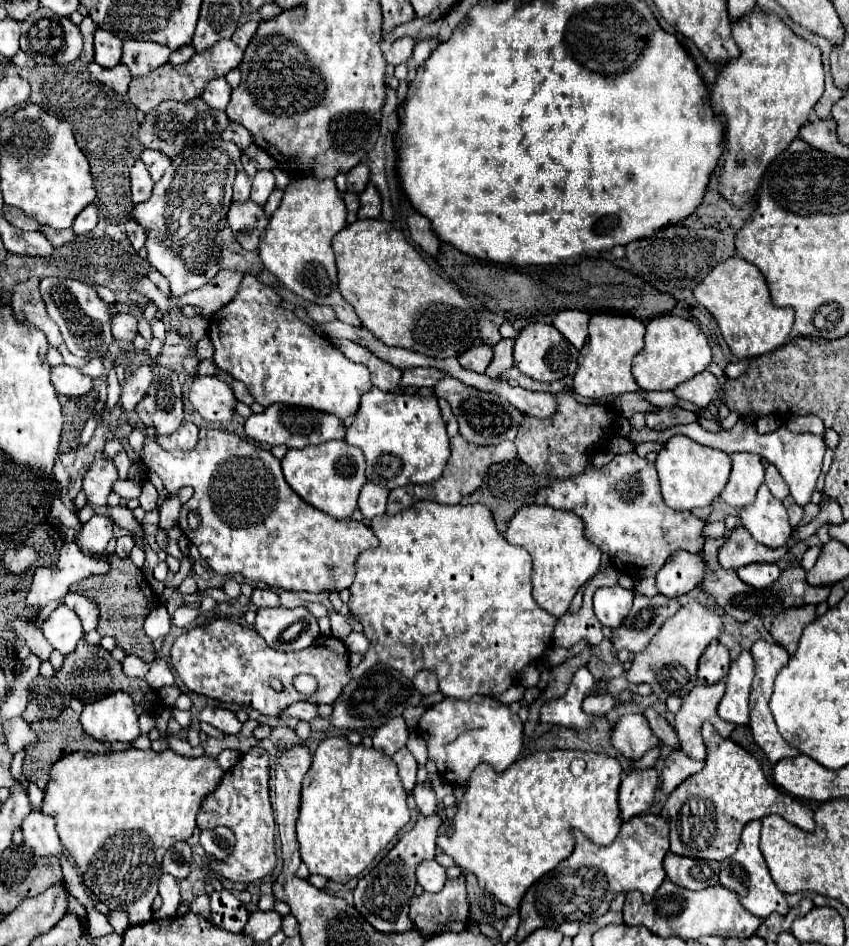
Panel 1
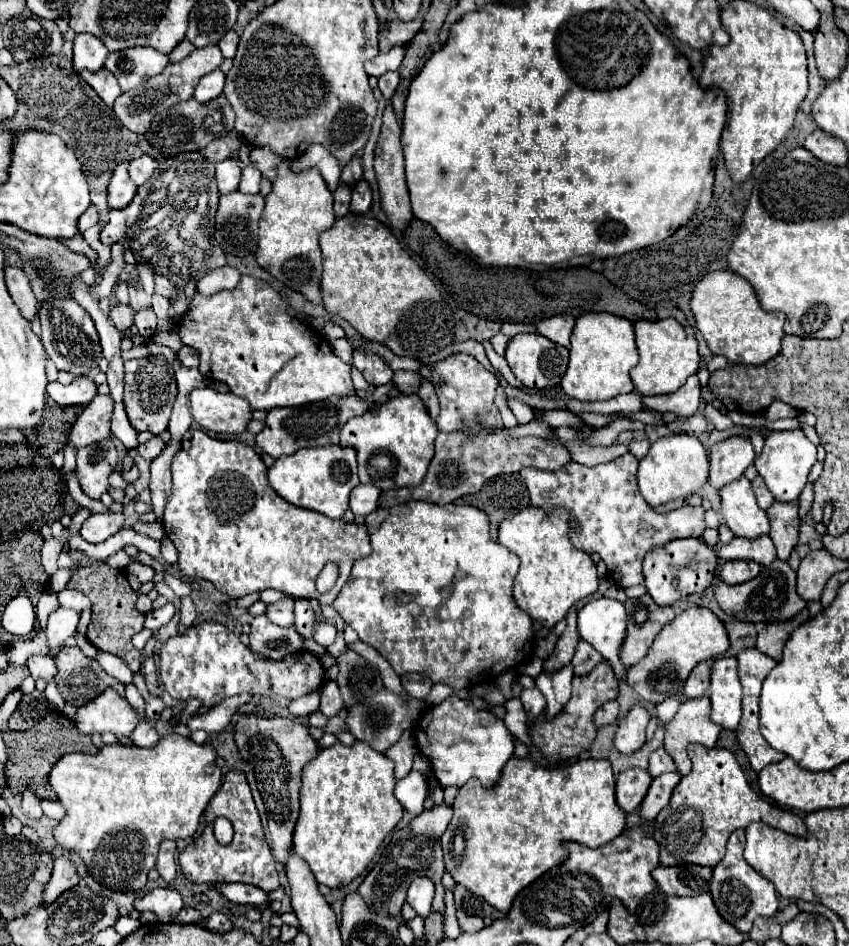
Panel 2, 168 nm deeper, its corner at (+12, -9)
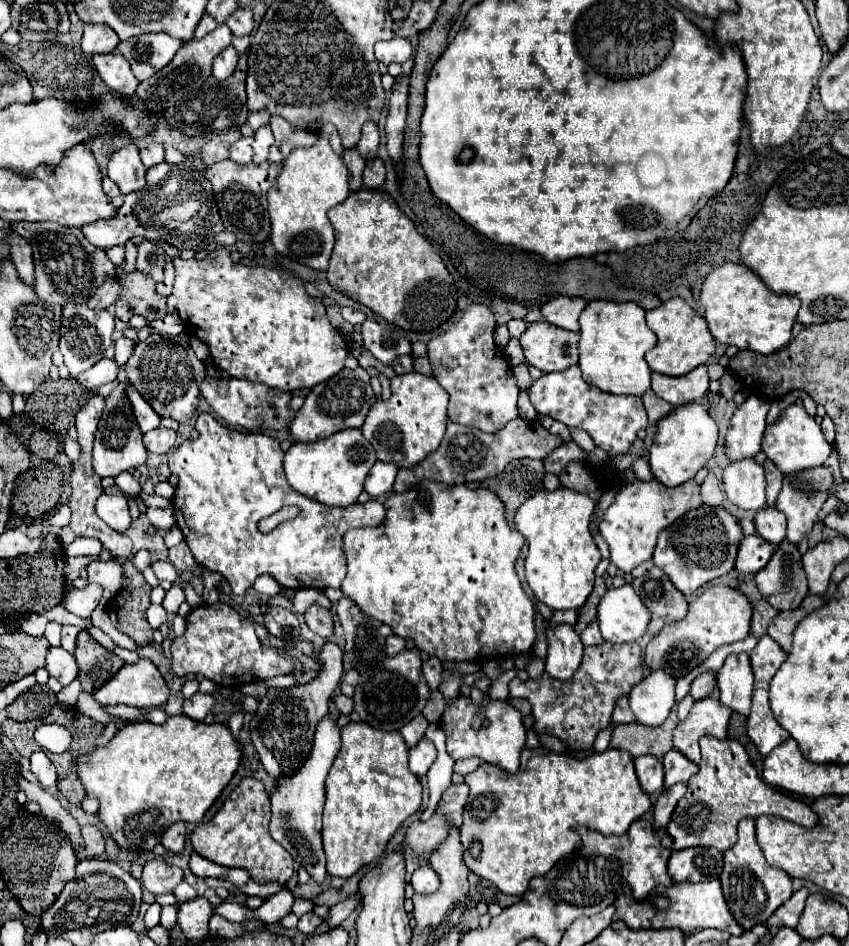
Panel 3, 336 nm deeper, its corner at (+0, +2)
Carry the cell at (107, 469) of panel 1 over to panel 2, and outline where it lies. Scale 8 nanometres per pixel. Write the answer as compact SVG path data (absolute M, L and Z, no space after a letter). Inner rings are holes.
M112 436L104 442L94 442L78 450L76 454L76 476L82 490L98 500L108 488L108 476L114 472L120 456L112 442Z

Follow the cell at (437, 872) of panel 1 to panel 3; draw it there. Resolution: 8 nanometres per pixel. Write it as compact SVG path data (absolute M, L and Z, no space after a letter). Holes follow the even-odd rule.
M422 865L420 869L416 869L410 883L412 883L414 891L422 893L422 895L430 895L440 889L440 879L430 865Z

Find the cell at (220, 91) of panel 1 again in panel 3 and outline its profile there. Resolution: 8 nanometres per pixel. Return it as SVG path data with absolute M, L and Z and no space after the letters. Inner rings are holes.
M228 47L224 49L216 59L214 59L214 69L212 69L212 77L216 77L218 81L224 81L228 79L234 69L238 65L238 55L234 51L234 47Z

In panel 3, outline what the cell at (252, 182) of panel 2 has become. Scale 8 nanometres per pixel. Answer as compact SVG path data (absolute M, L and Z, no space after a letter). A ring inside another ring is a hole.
M264 125L254 133L252 149L254 149L254 163L256 165L260 165L268 159L268 149L272 147L272 143L274 143L274 137L272 137L272 131L270 131L270 125Z

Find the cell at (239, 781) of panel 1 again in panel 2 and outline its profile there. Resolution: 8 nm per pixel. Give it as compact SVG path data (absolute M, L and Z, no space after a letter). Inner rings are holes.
M238 770L228 772L222 788L208 804L206 816L214 816L214 818L206 824L204 832L198 838L194 838L178 856L182 874L186 876L186 880L190 880L194 884L244 882L244 884L254 884L266 892L276 890L280 886L276 860L272 858L272 850L266 844L264 828L260 824L260 816L254 806L250 786L242 772L238 772ZM220 816L228 818L234 826L234 840L232 840L232 844L226 844L226 846L218 844L218 840L214 836L214 820Z

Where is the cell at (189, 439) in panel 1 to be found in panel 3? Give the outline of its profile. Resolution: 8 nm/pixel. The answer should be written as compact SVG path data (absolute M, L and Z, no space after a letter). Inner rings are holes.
M158 427L158 429L152 429L144 435L144 445L148 451L152 453L168 453L170 449L174 449L176 445L176 431L172 429L164 429L164 427Z

